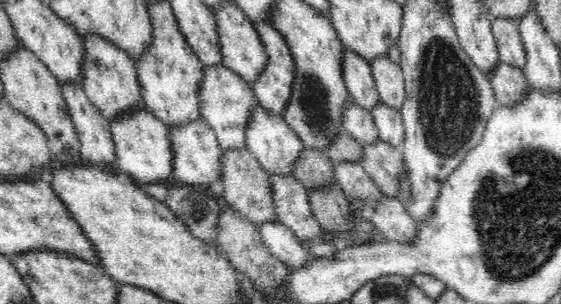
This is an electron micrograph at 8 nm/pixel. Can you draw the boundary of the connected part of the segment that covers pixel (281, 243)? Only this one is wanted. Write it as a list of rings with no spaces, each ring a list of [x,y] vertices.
[[[266,222],[257,226],[261,240],[268,251],[288,268],[302,268],[314,259],[311,251],[294,235],[294,232],[278,222]]]

